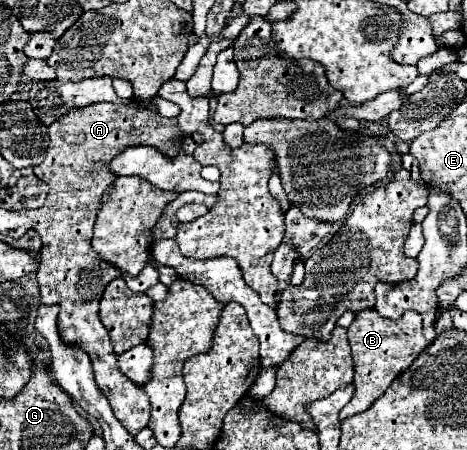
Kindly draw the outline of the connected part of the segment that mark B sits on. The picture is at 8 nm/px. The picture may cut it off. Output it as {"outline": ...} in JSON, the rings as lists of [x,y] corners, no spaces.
{"outline":[[[363,309],[355,315],[347,333],[355,369],[355,381],[353,381],[355,393],[351,401],[341,409],[339,421],[369,409],[373,401],[385,393],[385,389],[393,383],[393,379],[399,377],[415,361],[415,357],[429,345],[427,339],[423,337],[421,315],[417,311],[405,311],[399,319],[393,321],[381,317],[375,309]]]}

